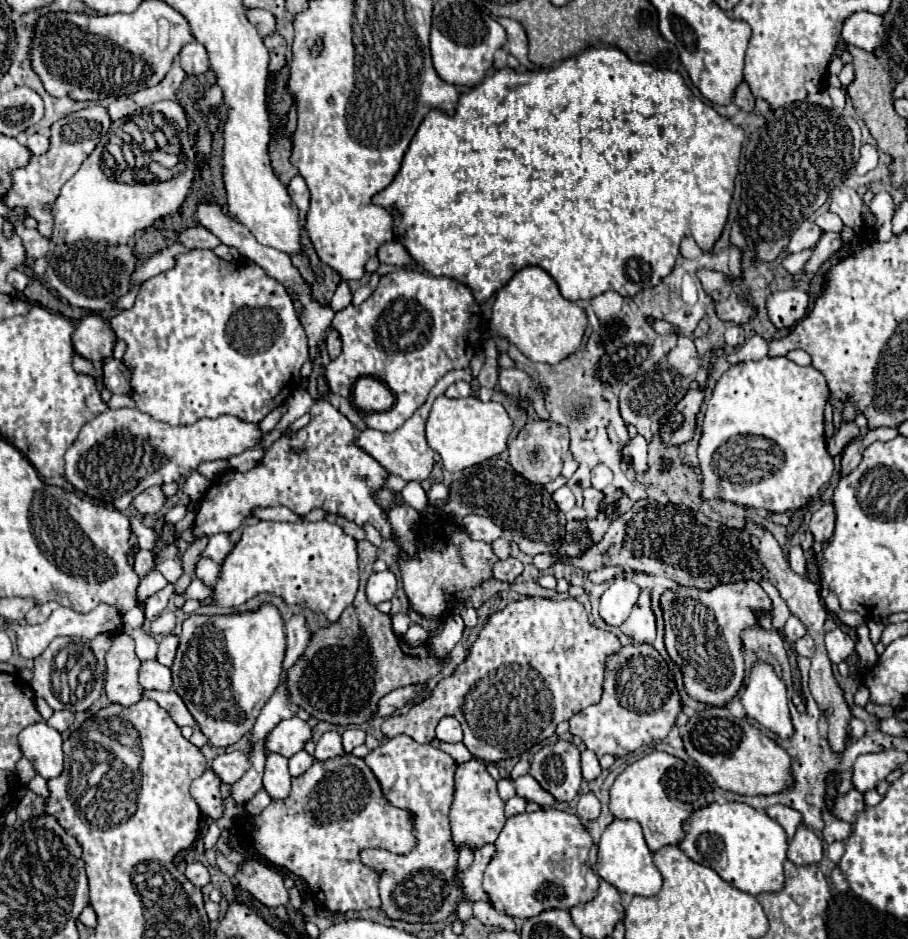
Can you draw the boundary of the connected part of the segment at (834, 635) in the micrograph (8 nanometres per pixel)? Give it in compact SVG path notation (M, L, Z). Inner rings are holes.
M835 628L835 630L827 632L825 646L827 646L829 658L831 658L833 664L845 662L855 652L855 640L849 634L845 634L841 628Z

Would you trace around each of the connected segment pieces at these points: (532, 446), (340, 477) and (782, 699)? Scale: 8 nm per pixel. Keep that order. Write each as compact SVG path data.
M533 420L527 422L517 434L517 438L509 444L509 462L529 482L547 484L561 474L563 458L567 452L569 452L569 430L563 424L555 424L551 420Z
M315 400L309 414L313 416L311 422L299 432L283 434L277 442L273 442L255 468L247 472L229 470L211 484L195 516L195 538L237 530L243 518L249 516L249 512L257 506L287 506L299 516L309 514L313 508L323 508L331 514L345 516L361 528L371 524L385 540L395 542L387 512L375 502L373 496L385 488L385 468L381 468L377 460L353 444L353 424L327 400Z
M753 662L749 682L741 696L741 704L747 716L757 720L761 726L773 730L783 738L789 738L793 734L787 706L787 690L769 662Z

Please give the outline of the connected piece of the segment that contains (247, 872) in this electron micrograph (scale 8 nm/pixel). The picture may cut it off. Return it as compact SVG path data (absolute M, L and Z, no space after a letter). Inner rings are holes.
M247 860L239 864L235 880L241 888L249 890L261 904L269 908L279 908L289 904L289 892L283 886L283 878L273 868L257 860Z

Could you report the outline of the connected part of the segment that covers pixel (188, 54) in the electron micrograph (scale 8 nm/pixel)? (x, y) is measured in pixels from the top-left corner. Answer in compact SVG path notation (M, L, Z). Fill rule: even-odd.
M191 42L191 44L183 46L179 58L181 58L181 66L187 74L203 74L209 68L207 50L199 42Z

